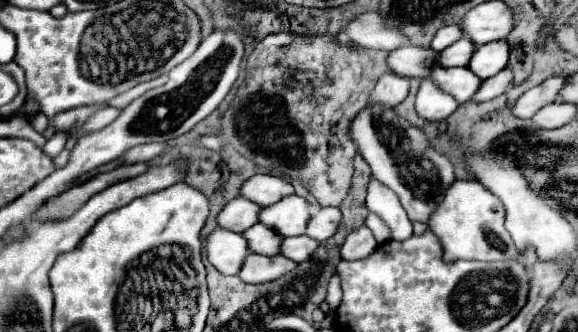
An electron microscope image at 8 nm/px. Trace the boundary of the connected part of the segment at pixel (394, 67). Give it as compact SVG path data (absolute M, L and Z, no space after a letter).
M400 47L388 55L388 69L408 77L408 79L430 79L432 69L440 67L438 63L440 53L434 49L420 49L420 47Z

